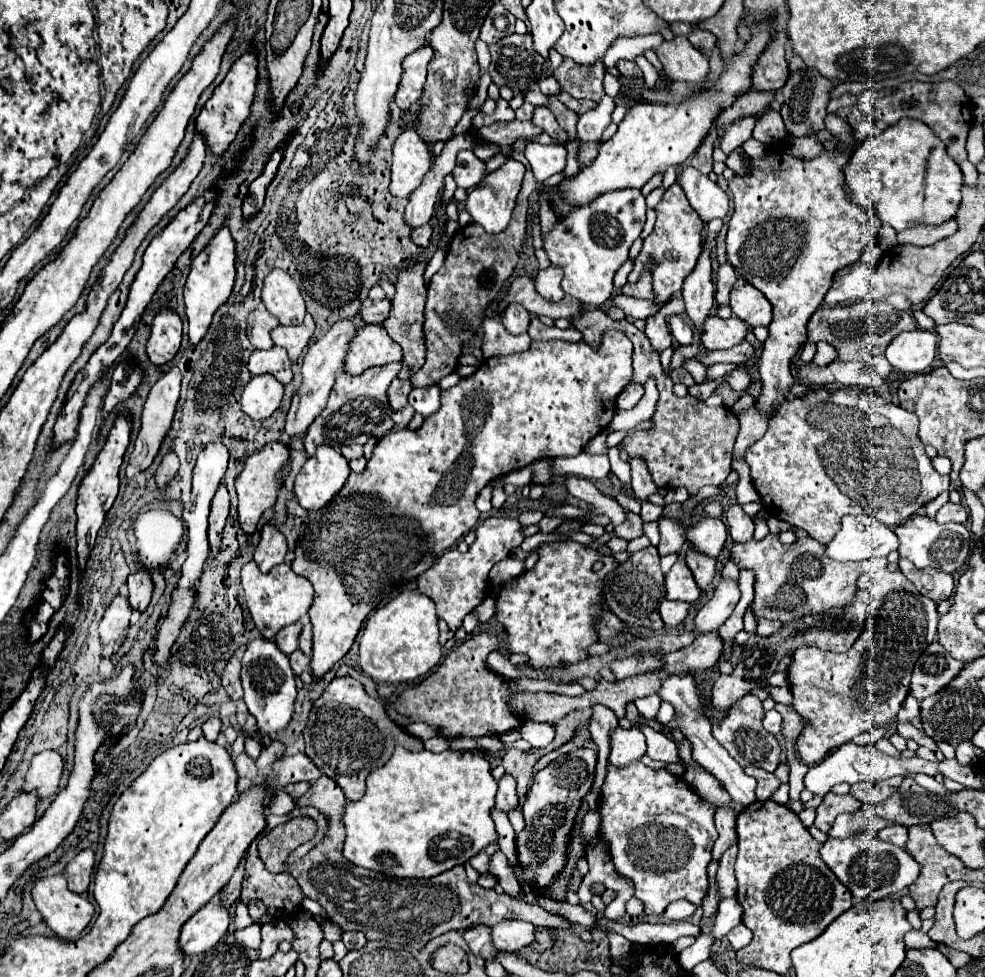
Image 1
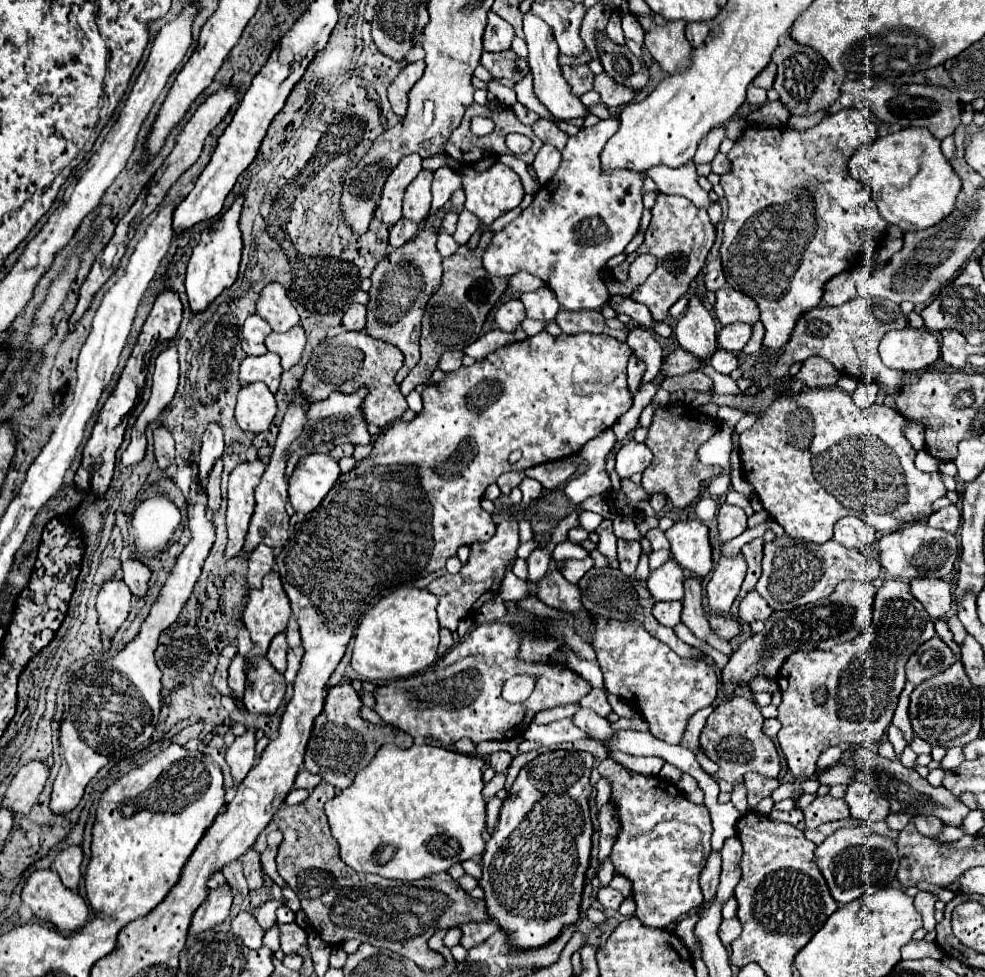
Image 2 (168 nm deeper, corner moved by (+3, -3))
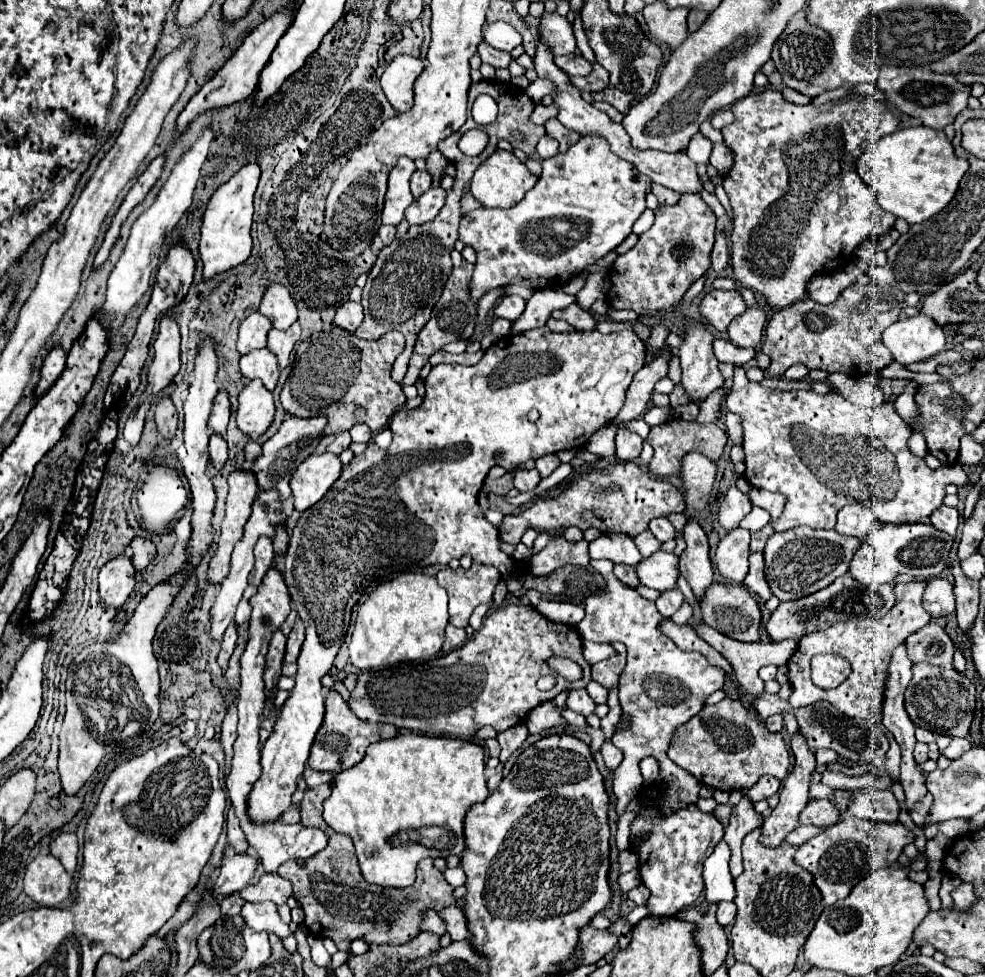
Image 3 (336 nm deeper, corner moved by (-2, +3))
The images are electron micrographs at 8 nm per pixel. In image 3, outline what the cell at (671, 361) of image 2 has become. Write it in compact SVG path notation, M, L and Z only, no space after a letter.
M667 353L655 357L651 363L647 363L643 369L639 369L627 389L625 395L625 405L617 413L617 419L613 423L623 423L623 421L633 421L639 415L645 413L653 387L655 383L667 375Z

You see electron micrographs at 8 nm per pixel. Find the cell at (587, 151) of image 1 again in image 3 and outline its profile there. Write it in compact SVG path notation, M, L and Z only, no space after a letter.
M581 137L579 143L575 143L573 147L569 147L567 153L557 153L549 159L543 159L541 161L541 167L543 167L543 173L537 181L537 185L523 197L523 201L519 201L517 205L509 207L509 209L491 209L491 207L479 207L479 209L473 209L469 211L467 215L461 217L459 221L459 241L467 247L473 247L475 255L477 255L477 263L475 263L475 269L473 269L473 277L469 281L469 299L479 301L487 291L495 289L495 287L505 287L505 285L523 285L527 289L533 289L533 291L539 291L539 289L549 289L549 287L563 287L569 279L577 277L587 265L593 265L595 261L599 261L601 257L605 257L609 251L613 251L629 233L631 233L631 227L635 223L635 219L645 211L645 195L651 191L651 179L647 175L641 175L633 163L627 163L625 159L617 157L615 153L609 151L607 143L599 137Z

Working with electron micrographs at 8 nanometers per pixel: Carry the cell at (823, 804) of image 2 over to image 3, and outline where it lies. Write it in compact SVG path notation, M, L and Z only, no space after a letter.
M829 799L809 801L801 811L799 823L801 825L815 825L815 827L829 827L835 825L839 819L839 811L833 807Z

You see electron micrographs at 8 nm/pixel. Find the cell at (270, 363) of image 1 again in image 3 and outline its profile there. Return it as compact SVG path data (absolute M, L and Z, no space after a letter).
M257 349L253 353L247 353L241 357L241 375L247 379L259 377L263 385L273 391L279 379L279 367L277 367L277 357L269 349Z

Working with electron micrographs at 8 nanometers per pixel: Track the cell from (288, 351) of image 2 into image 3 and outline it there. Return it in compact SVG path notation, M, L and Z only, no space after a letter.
M293 323L287 331L279 331L279 329L271 329L269 331L269 335L267 335L267 349L277 355L279 369L285 369L289 365L291 351L295 349L295 343L299 341L299 337L301 337L299 323Z

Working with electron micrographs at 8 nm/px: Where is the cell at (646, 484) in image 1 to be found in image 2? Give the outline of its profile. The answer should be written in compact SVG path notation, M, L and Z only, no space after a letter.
M636 441L624 443L616 453L616 473L622 479L630 479L634 473L644 473L652 463L652 451Z

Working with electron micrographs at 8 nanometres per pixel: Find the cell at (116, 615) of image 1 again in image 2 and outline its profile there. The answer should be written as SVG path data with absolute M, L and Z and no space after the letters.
M112 579L104 583L104 587L98 593L98 601L96 601L98 625L104 635L114 637L114 633L126 621L130 613L130 599L132 599L132 593L124 581Z

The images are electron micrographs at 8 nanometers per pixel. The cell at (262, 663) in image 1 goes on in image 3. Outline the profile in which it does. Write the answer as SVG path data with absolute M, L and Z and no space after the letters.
M241 599L241 603L237 605L237 613L235 613L235 621L241 625L241 623L247 623L249 621L249 615L251 615L251 605L247 599Z

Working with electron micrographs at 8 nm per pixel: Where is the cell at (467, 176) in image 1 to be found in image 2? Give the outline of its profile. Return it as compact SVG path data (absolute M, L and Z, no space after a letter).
M440 167L436 173L434 173L434 183L432 183L432 209L430 213L434 213L436 209L440 209L450 197L454 191L462 189L462 175L452 169L452 167Z

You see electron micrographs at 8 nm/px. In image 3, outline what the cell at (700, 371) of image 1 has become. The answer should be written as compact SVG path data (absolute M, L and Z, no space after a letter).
M735 367L733 387L725 405L729 411L743 417L745 479L753 487L777 491L787 499L781 517L771 521L775 531L787 531L797 525L833 529L837 511L853 503L865 503L871 507L881 523L919 523L943 503L945 485L955 483L959 487L969 483L969 475L957 463L947 465L947 471L935 471L929 469L921 457L911 455L907 447L911 427L897 415L893 403L872 408L849 403L835 391L829 391L825 397L815 391L771 391L749 381L743 367Z

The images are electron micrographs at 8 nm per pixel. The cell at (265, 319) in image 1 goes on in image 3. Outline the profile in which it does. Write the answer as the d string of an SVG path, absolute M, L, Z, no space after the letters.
M251 313L247 319L243 319L239 327L237 351L245 355L255 349L263 349L267 345L269 329L271 329L271 321L267 317L263 317L261 313Z

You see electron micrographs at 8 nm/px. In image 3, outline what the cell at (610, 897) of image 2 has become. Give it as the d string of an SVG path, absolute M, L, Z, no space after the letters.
M631 869L629 873L623 873L623 875L619 877L619 887L621 887L621 891L623 891L623 893L627 893L627 891L631 891L631 889L639 887L639 885L641 885L639 869Z

